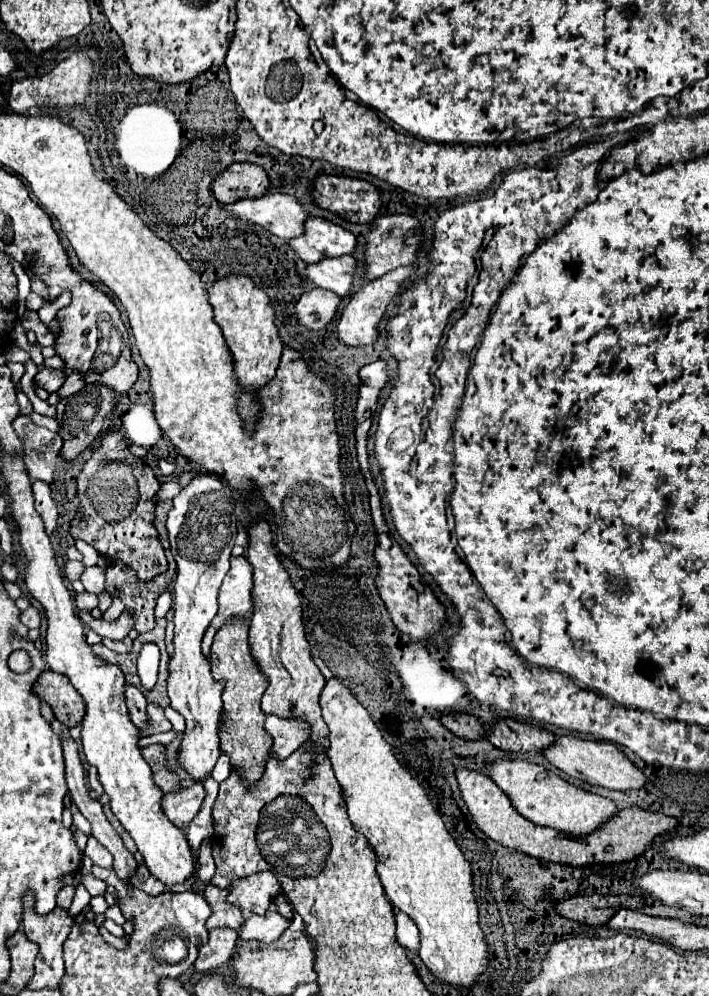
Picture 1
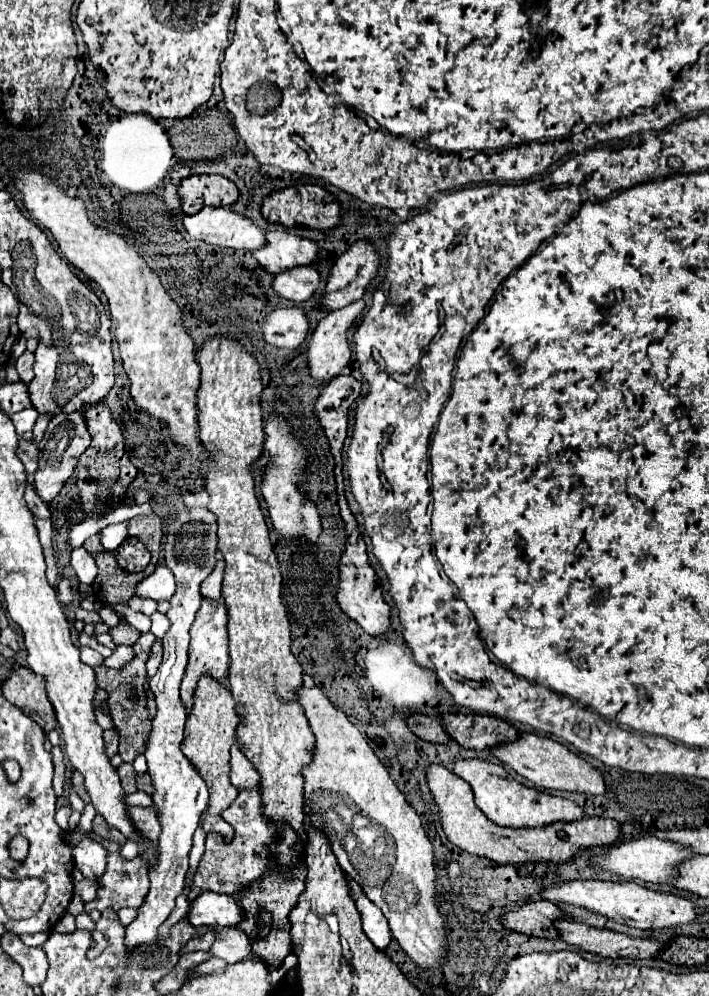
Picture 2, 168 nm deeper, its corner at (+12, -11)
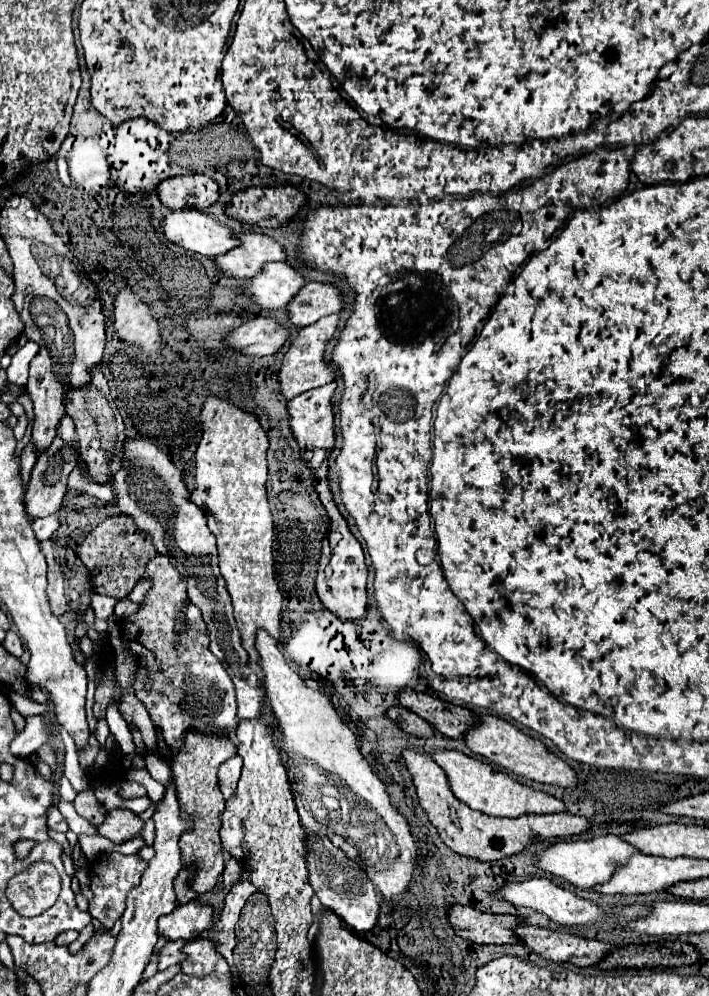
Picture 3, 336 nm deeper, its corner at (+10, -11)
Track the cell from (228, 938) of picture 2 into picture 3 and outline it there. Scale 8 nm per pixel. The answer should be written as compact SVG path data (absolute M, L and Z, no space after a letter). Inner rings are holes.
M199 938L199 940L191 940L183 952L187 954L187 958L183 960L183 972L189 976L197 976L203 978L211 972L215 972L219 960L223 960L223 956L219 956L215 942L207 940L207 938Z

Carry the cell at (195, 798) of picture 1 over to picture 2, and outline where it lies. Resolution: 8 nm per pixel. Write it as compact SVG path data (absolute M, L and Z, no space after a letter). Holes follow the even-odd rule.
M127 808L127 816L133 822L133 826L141 832L141 836L145 840L153 840L157 842L157 836L161 834L161 826L157 824L157 814L153 812L153 808Z

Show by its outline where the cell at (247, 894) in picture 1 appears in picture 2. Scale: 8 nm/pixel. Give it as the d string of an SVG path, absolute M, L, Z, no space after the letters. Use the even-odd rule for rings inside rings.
M203 892L197 900L191 902L191 908L185 918L191 926L225 928L239 924L243 920L243 910L231 896Z

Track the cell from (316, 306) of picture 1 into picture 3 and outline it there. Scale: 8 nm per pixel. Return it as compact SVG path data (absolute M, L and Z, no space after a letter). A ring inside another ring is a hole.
M259 316L235 328L235 332L227 336L227 342L249 356L271 356L283 350L289 334L289 328L281 326L275 318Z

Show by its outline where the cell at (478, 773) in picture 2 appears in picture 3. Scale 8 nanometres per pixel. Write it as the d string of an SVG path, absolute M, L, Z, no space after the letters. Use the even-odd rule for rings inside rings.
M445 750L445 752L435 752L431 756L445 772L449 778L449 786L453 794L463 800L467 806L473 810L479 810L489 816L503 816L503 818L517 818L523 814L559 814L565 812L565 804L557 800L551 794L539 792L535 788L529 788L517 780L513 780L509 774L493 768L487 762L481 762L477 758L465 756L455 750Z

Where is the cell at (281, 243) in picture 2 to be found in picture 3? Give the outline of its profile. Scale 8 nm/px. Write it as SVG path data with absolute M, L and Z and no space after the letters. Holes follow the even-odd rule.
M243 232L239 238L243 240L243 246L215 258L217 268L233 278L251 278L263 272L263 264L287 260L283 244L271 236Z

